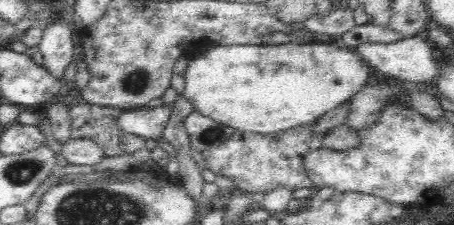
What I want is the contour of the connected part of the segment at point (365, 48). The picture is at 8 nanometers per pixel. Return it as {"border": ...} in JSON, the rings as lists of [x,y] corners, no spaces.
{"border":[[[424,35],[402,38],[392,43],[362,43],[354,47],[354,52],[370,66],[370,69],[384,73],[388,77],[396,77],[402,81],[412,81],[420,85],[432,86],[436,81],[436,60],[432,55],[434,46],[430,45]]]}

